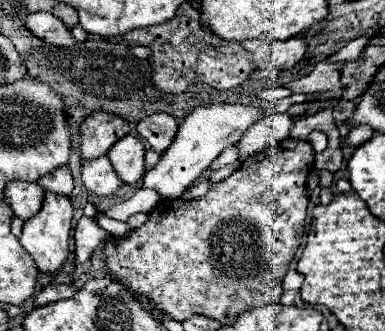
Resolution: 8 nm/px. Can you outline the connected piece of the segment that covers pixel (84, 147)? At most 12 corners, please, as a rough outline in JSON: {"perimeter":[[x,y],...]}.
{"perimeter":[[96,111],[80,125],[82,159],[96,159],[130,133],[128,121]]}

